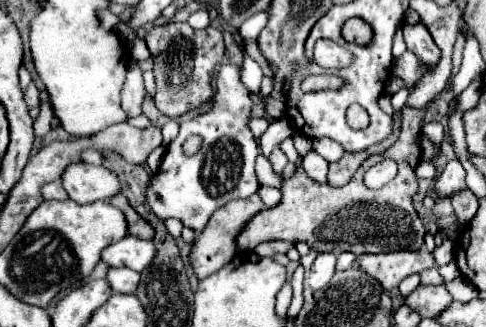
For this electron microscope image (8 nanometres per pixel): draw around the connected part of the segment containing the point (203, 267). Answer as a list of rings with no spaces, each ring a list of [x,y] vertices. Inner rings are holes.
[[[254,194],[254,196],[250,196],[248,200],[232,200],[232,202],[228,202],[226,206],[222,206],[220,210],[216,210],[216,212],[210,216],[210,220],[208,220],[204,232],[200,232],[200,234],[194,238],[192,248],[190,248],[190,264],[192,264],[194,274],[196,274],[198,280],[208,278],[208,276],[214,274],[218,268],[226,266],[226,264],[232,260],[232,256],[236,254],[236,242],[234,242],[234,240],[236,240],[238,232],[240,232],[240,230],[244,228],[244,224],[246,224],[256,212],[260,212],[262,208],[264,208],[264,204],[262,204],[260,198]]]

